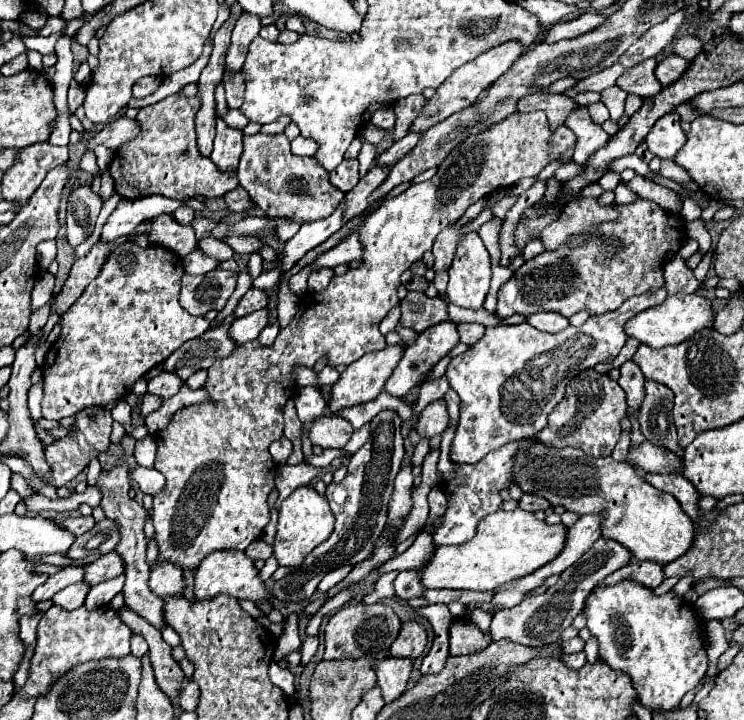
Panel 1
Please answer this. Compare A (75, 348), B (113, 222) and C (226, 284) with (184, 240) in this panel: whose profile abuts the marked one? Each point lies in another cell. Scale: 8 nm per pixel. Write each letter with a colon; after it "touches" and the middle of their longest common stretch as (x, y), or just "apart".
A: touches (168, 249)
B: touches (160, 215)
C: apart

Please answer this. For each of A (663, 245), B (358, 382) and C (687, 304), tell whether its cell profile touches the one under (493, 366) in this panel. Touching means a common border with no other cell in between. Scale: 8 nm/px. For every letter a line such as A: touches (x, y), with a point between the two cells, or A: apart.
A: touches (627, 299)
B: apart
C: touches (638, 314)

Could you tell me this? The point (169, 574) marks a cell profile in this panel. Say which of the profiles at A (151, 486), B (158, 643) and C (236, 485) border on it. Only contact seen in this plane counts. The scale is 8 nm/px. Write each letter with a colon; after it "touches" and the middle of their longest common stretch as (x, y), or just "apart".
A: apart
B: apart
C: touches (172, 563)

